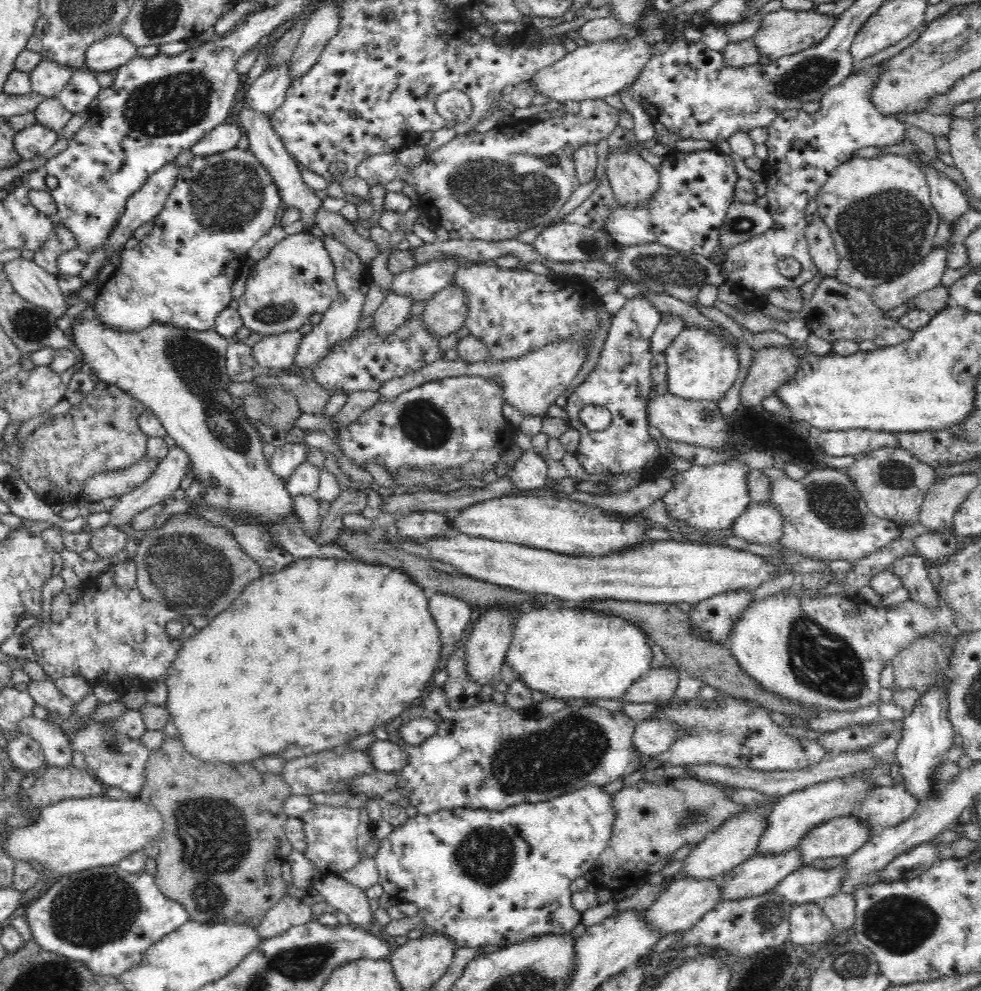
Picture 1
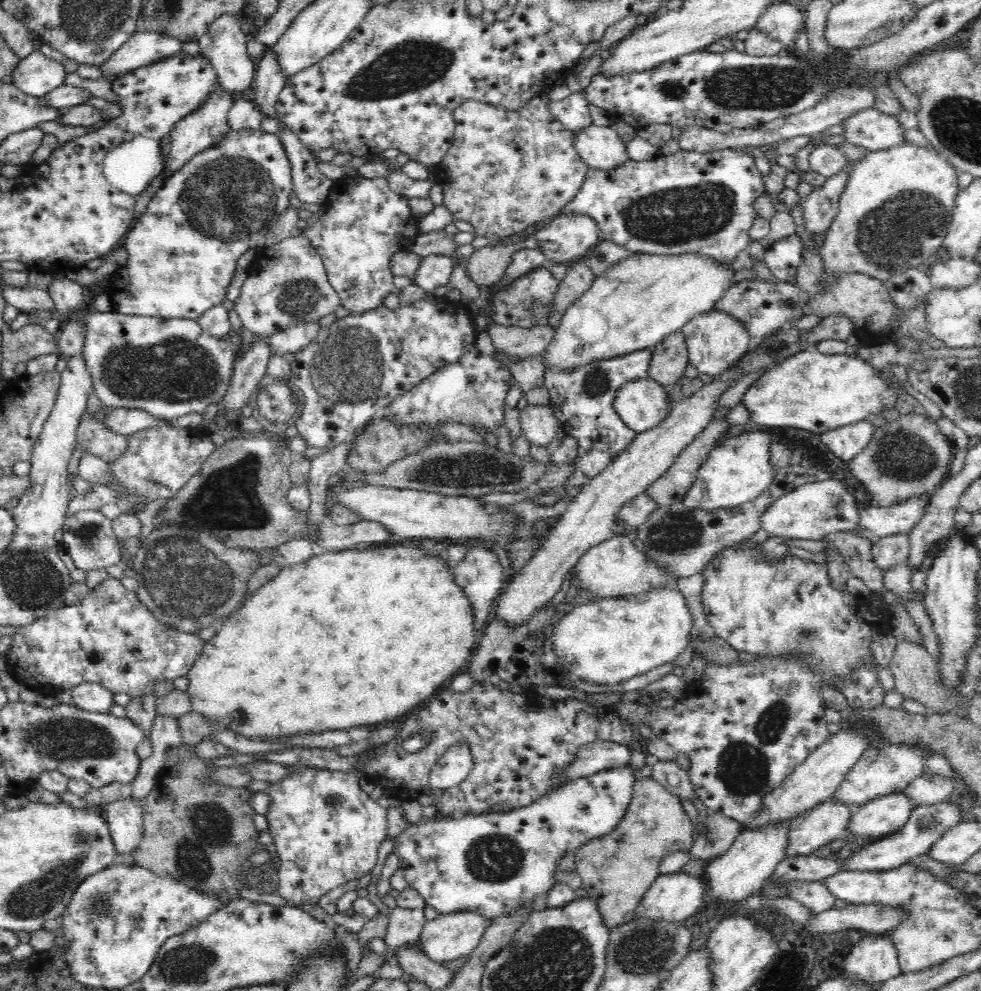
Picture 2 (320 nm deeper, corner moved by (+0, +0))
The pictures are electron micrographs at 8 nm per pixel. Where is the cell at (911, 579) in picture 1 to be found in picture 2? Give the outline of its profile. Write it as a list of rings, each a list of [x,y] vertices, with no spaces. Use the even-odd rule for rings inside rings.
[[[908,533],[881,537],[874,540],[873,556],[876,564],[884,571],[896,564],[906,563],[909,558]]]

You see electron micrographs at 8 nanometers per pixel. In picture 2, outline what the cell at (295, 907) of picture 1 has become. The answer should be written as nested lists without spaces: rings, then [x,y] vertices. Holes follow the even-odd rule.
[[[292,766],[294,774],[269,784],[265,792],[272,796],[272,808],[266,814],[279,859],[276,894],[292,908],[302,909],[304,904],[315,905],[330,890],[350,882],[365,881],[378,864],[381,845],[387,838],[387,808],[369,797],[360,788],[360,777],[350,772],[320,770],[309,766]]]

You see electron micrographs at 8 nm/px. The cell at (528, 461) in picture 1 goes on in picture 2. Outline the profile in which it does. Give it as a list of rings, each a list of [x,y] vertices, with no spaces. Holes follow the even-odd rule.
[[[527,405],[520,414],[521,435],[530,446],[547,448],[560,434],[556,412],[549,405]]]

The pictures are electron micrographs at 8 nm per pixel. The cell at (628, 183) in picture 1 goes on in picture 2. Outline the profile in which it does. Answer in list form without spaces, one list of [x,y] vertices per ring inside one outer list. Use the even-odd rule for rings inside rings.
[[[594,125],[574,132],[574,141],[580,158],[589,168],[616,169],[630,160],[627,143],[610,126]]]

